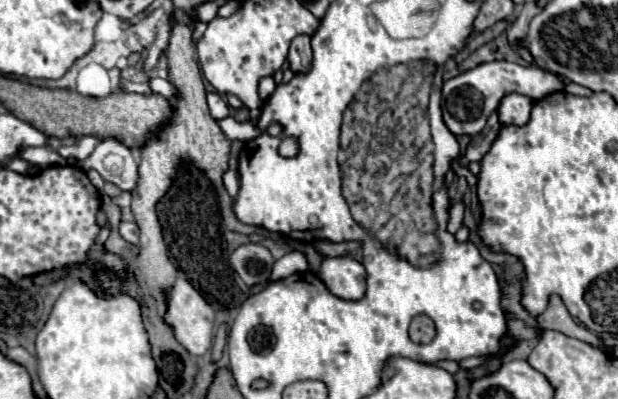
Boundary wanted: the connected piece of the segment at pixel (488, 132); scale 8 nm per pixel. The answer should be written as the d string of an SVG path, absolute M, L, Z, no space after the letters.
M492 113L492 115L488 117L486 127L482 129L482 133L478 133L478 135L474 135L474 137L470 139L464 155L460 157L460 163L462 163L464 167L468 167L472 161L482 159L482 157L486 155L486 151L490 149L490 143L494 141L494 137L498 135L498 129L500 129L500 121L498 121L496 113Z

